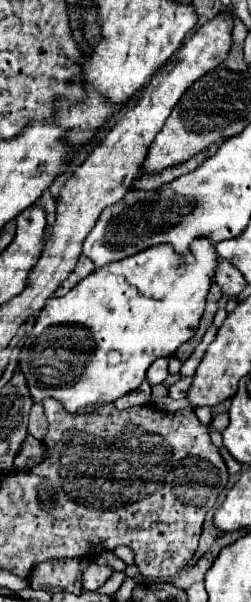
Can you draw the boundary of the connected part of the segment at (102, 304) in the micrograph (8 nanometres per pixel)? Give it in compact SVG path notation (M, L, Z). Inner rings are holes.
M195 239L191 251L195 261L191 265L185 263L175 267L179 257L173 247L157 245L103 269L95 269L67 295L51 297L39 313L19 353L19 371L25 375L31 399L41 403L45 397L51 397L59 401L67 413L93 413L99 405L113 403L125 393L137 391L155 359L171 357L195 335L205 311L205 299L217 267L217 253L207 239Z

